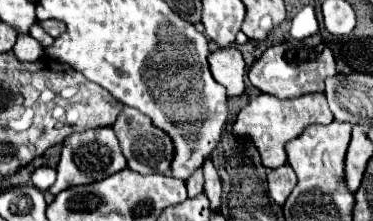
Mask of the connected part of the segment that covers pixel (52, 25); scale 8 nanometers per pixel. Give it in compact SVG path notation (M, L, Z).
M45 20L45 22L41 22L41 26L43 26L53 38L59 38L59 36L65 32L65 22L61 22L61 20Z

